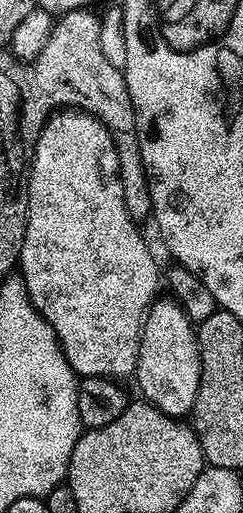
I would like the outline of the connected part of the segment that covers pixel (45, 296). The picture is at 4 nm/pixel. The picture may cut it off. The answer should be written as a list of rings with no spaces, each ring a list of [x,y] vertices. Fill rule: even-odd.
[[[70,109],[51,115],[40,133],[38,144],[34,146],[30,184],[28,185],[28,233],[24,233],[24,249],[18,261],[20,274],[22,280],[26,282],[32,305],[52,325],[58,344],[62,347],[62,352],[66,354],[66,360],[72,365],[75,375],[79,377],[87,375],[122,377],[118,375],[133,376],[135,374],[138,366],[138,340],[142,334],[142,325],[146,322],[146,313],[150,310],[150,304],[155,302],[159,294],[157,293],[158,263],[154,260],[154,255],[150,252],[145,237],[138,232],[138,227],[139,224],[130,218],[128,209],[124,209],[124,189],[118,176],[116,145],[108,129],[96,116]],[[80,306],[86,310],[86,313],[80,313]]]

